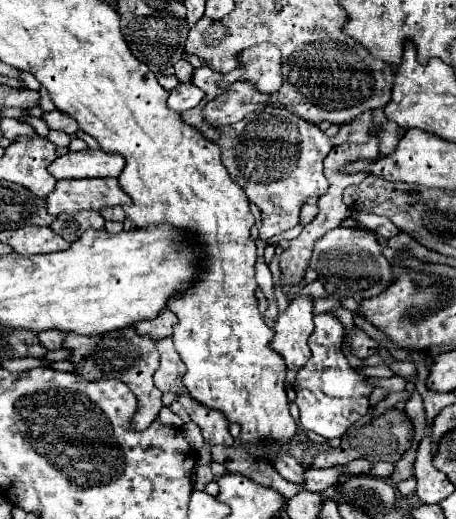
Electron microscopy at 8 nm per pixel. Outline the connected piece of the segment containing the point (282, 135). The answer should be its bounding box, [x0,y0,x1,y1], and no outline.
[181,67,331,241]

